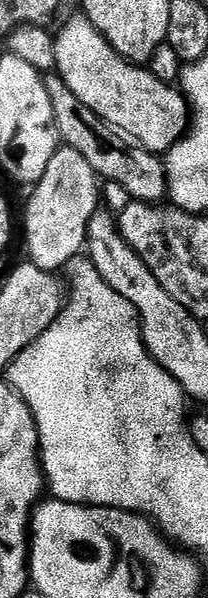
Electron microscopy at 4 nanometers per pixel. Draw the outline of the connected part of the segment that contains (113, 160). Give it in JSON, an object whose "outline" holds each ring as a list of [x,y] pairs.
{"outline":[[[52,78],[46,83],[51,95],[60,141],[66,147],[77,150],[77,154],[85,158],[85,162],[93,169],[96,176],[104,181],[117,182],[130,194],[132,201],[141,204],[159,204],[162,196],[164,199],[168,195],[167,172],[163,169],[163,160],[156,153],[128,146],[124,137],[108,128],[101,118],[97,118],[97,114],[93,114],[89,106],[80,102],[62,80]]]}

